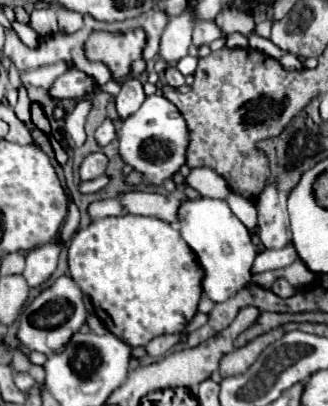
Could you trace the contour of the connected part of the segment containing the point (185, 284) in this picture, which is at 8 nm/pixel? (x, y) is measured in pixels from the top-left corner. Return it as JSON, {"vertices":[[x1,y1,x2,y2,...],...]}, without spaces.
{"vertices":[[120,215,92,221,86,229,80,229,70,243,70,275,78,287,92,299,94,313,104,327,128,343,130,347,142,347,158,335,172,333,182,335,186,325,198,311,202,297,204,269,198,263,196,253,186,245,180,231,170,223,142,215]]}

